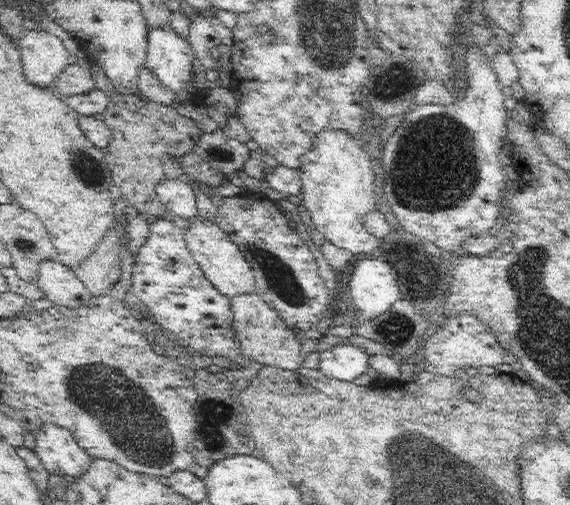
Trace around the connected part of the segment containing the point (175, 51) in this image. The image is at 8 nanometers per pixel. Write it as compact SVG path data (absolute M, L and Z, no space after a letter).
M171 28L147 30L144 67L176 92L180 102L197 102L197 97L202 97L191 80L194 57L187 39L177 36Z

